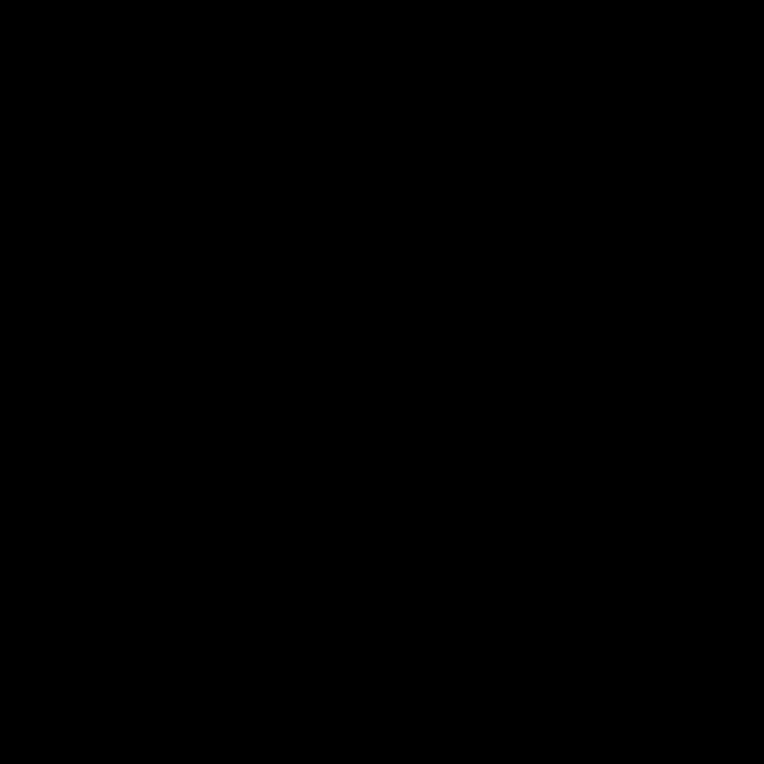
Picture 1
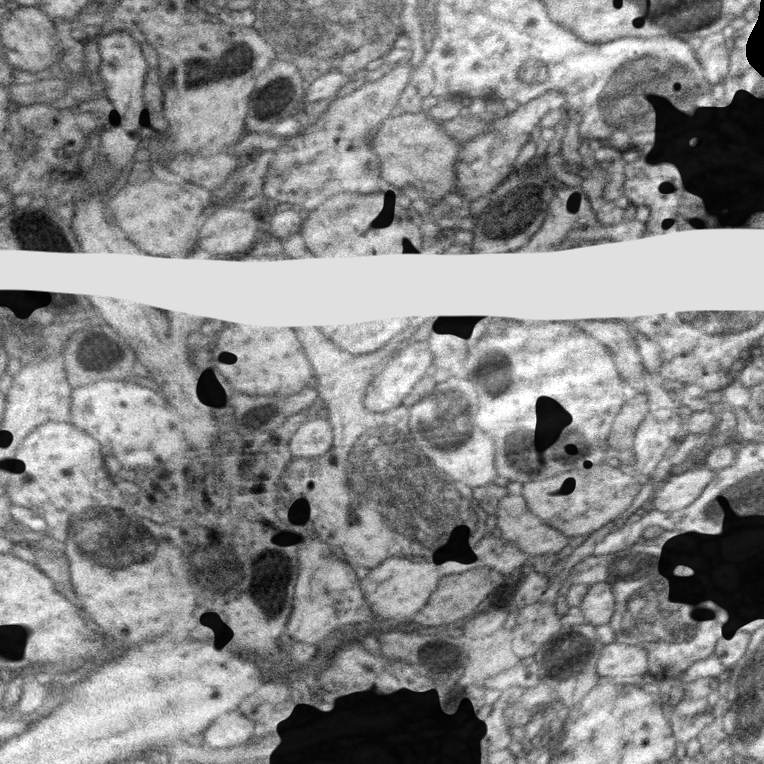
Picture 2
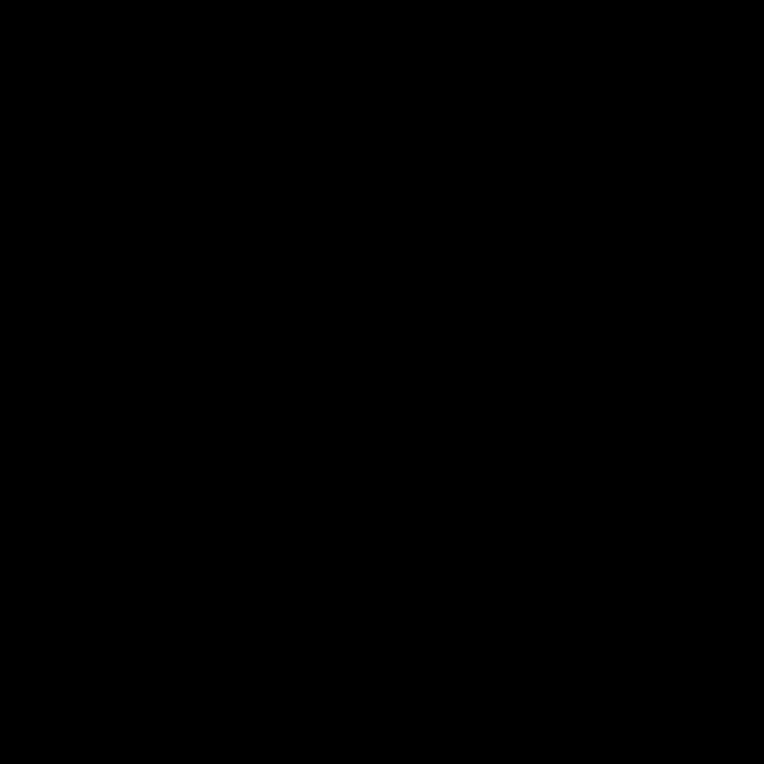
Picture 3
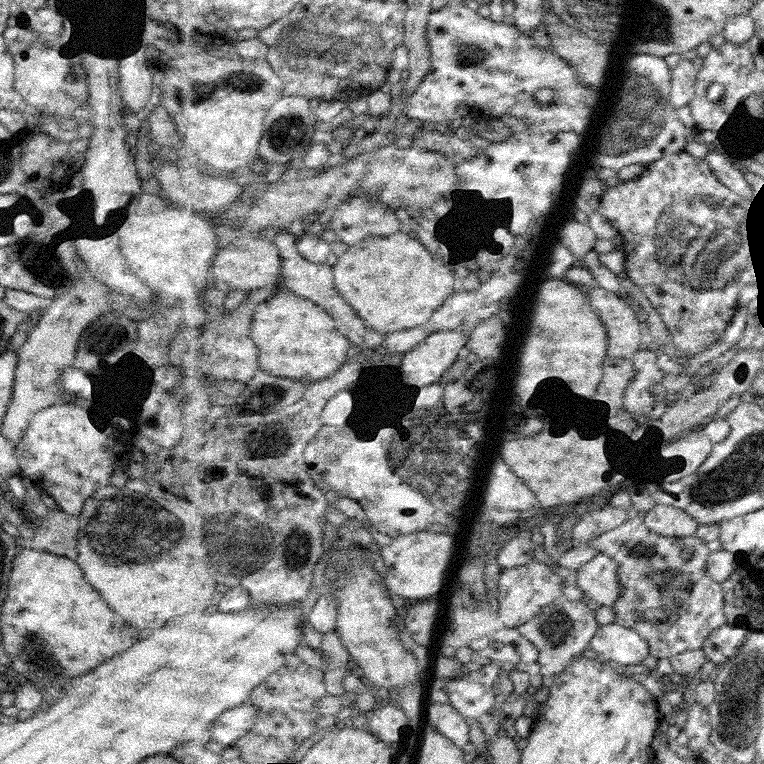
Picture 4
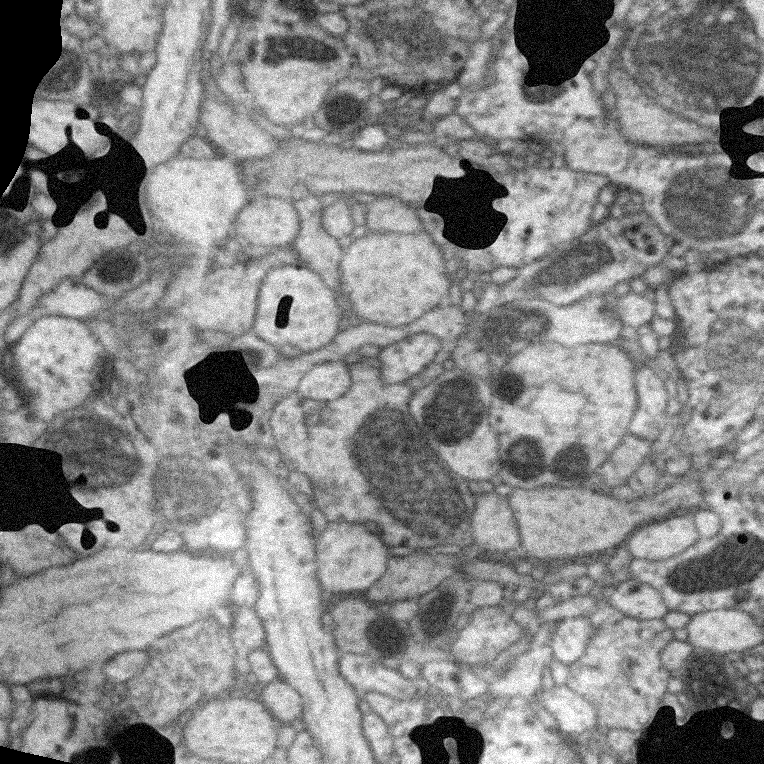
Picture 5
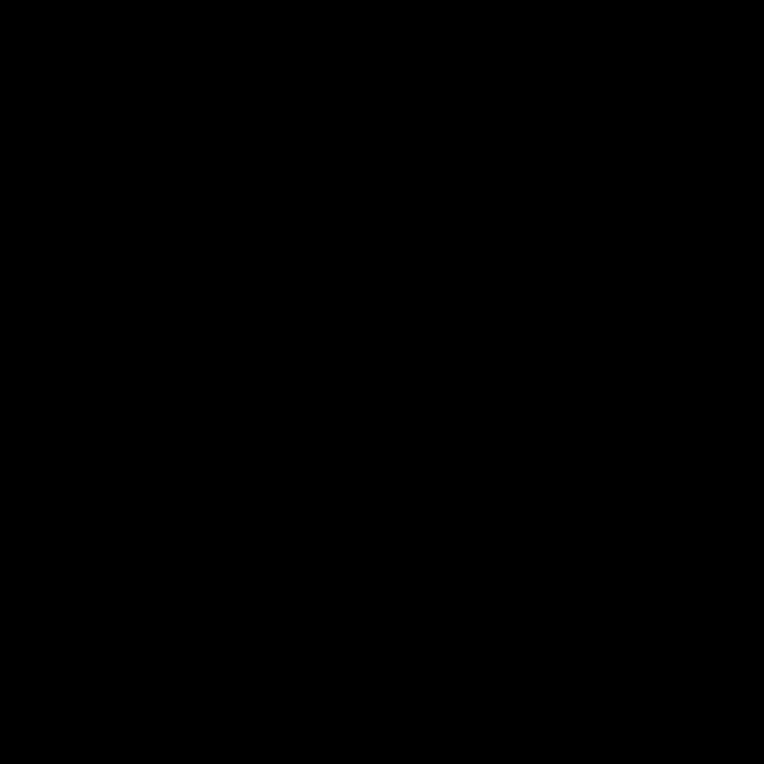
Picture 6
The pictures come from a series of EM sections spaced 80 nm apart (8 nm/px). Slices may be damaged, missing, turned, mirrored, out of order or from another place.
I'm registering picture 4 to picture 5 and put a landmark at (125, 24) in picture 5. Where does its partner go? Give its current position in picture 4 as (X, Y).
(46, 103)

